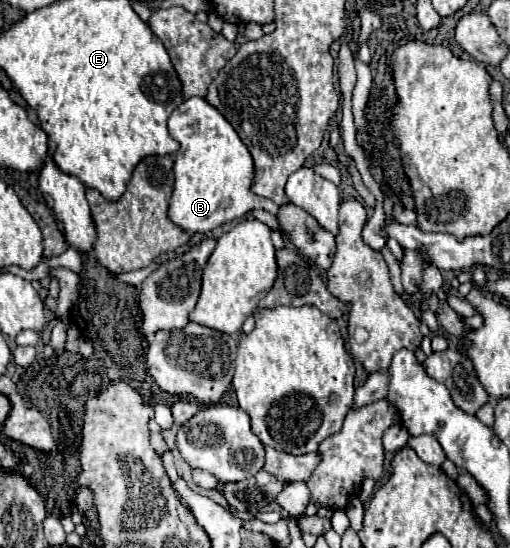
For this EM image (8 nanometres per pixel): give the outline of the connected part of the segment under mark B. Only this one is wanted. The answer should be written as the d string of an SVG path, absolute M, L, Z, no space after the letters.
M188 98L182 102L168 120L168 132L180 142L180 150L176 152L174 160L176 182L168 210L168 216L174 224L188 234L208 234L254 209L263 209L276 215L277 204L250 190L254 162L248 148L230 122L204 98Z

